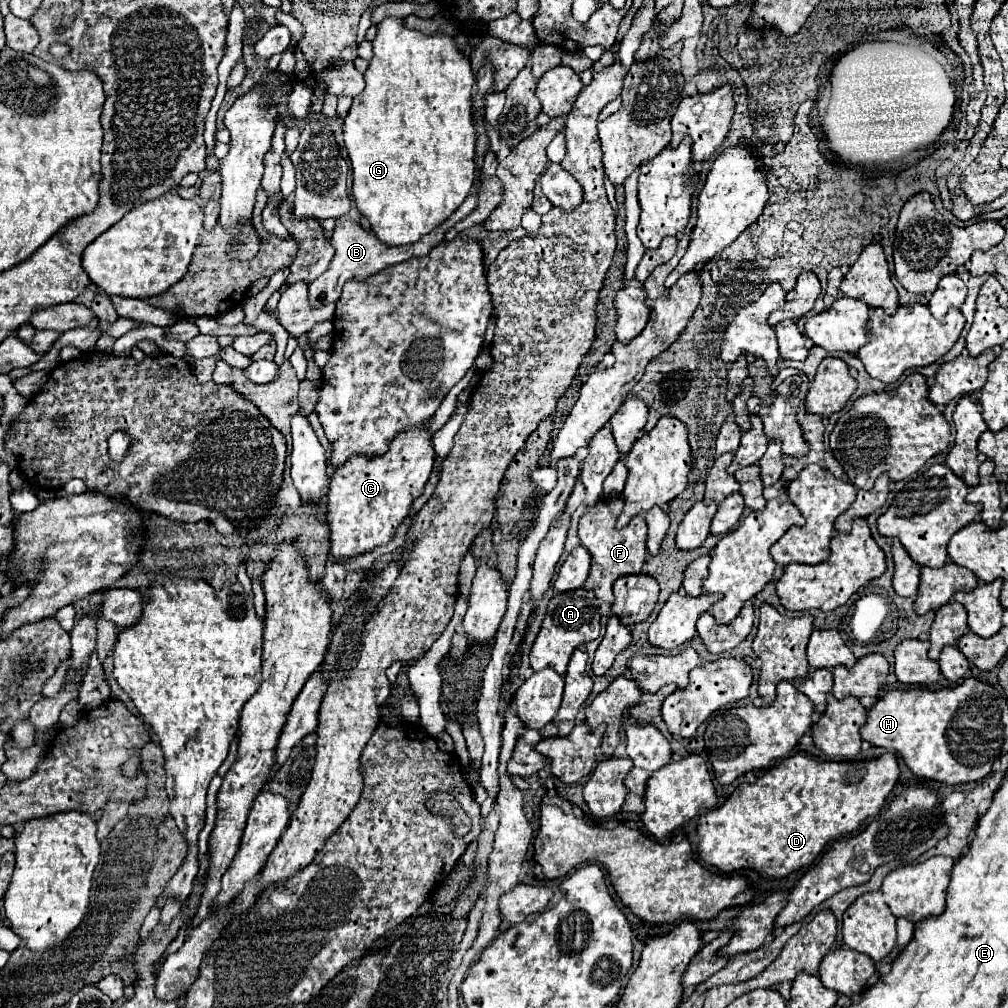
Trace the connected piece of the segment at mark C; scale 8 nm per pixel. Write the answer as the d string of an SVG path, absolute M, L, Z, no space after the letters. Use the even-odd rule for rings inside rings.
M429 422L419 424L419 428L411 426L401 430L395 440L389 444L389 450L381 456L361 456L355 454L347 460L347 464L341 464L329 484L329 494L327 494L327 522L331 524L331 556L339 560L341 564L347 564L351 558L361 556L363 552L387 544L397 526L403 522L407 516L411 502L423 494L423 488L431 476L433 470L433 444L431 444L433 434L429 432Z

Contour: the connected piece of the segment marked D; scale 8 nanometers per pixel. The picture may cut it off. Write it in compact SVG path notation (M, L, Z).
M797 752L769 768L755 784L739 784L721 808L715 808L699 818L699 858L723 872L755 870L765 878L785 878L791 872L813 864L827 844L847 838L865 818L879 814L883 800L897 784L897 778L899 766L893 754L861 762L833 762L813 758L807 752Z

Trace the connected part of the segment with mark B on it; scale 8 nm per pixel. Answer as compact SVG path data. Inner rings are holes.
M477 178L475 184L473 184L473 188L471 188L471 192L469 192L467 198L463 200L463 204L461 204L441 226L437 226L433 232L429 232L427 236L423 236L421 240L417 240L417 242L413 242L413 244L389 246L389 244L383 244L381 240L377 240L377 236L375 236L373 232L365 232L365 228L363 228L359 222L355 222L355 220L341 220L341 222L337 222L337 226L335 226L335 230L333 230L333 236L331 236L331 244L333 244L333 248L335 248L335 258L333 258L333 262L329 264L329 268L327 268L317 280L311 282L311 286L309 286L309 302L311 302L311 306L313 306L313 308L321 308L321 306L325 306L325 304L337 302L339 296L341 296L341 288L343 288L343 284L345 284L349 278L355 278L355 276L363 278L363 276L369 276L371 272L381 272L385 266L399 264L399 262L403 262L403 260L407 260L407 258L427 256L427 252L443 240L445 232L447 232L449 228L453 228L455 222L463 220L467 214L471 214L471 212L477 208L479 182L481 182L481 180Z

